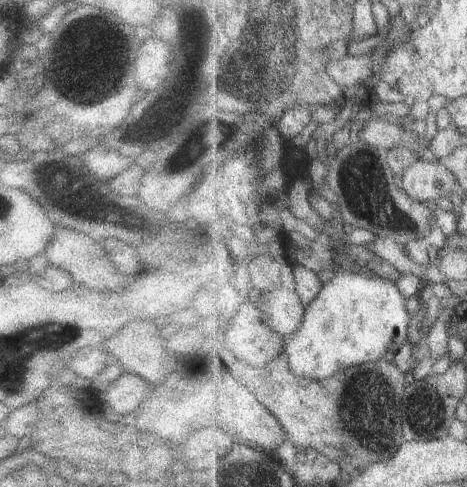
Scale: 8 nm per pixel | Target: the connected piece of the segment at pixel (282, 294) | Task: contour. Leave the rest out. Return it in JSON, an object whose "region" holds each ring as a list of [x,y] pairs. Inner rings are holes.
{"region":[[[279,288],[261,296],[261,312],[265,314],[265,322],[283,336],[299,330],[305,305],[299,300],[295,290]]]}

